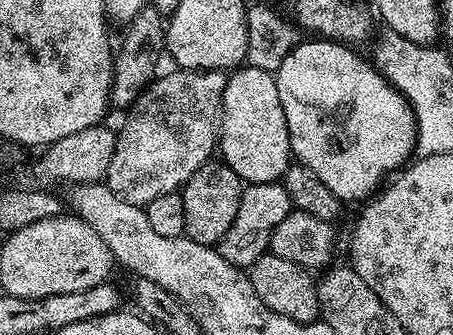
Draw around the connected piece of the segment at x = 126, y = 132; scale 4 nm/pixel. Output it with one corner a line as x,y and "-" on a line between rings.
177,67
172,71
174,73
161,73
141,90
140,96
128,110
129,118
126,119
125,126
121,133
119,129
116,134
117,142
105,168
103,184
112,193
119,195
123,203
144,207
151,203
151,199
159,199
159,195
178,192
189,182
191,175
195,175
195,171
199,171
199,167
203,167
214,156
218,148
226,74
219,69
198,71

